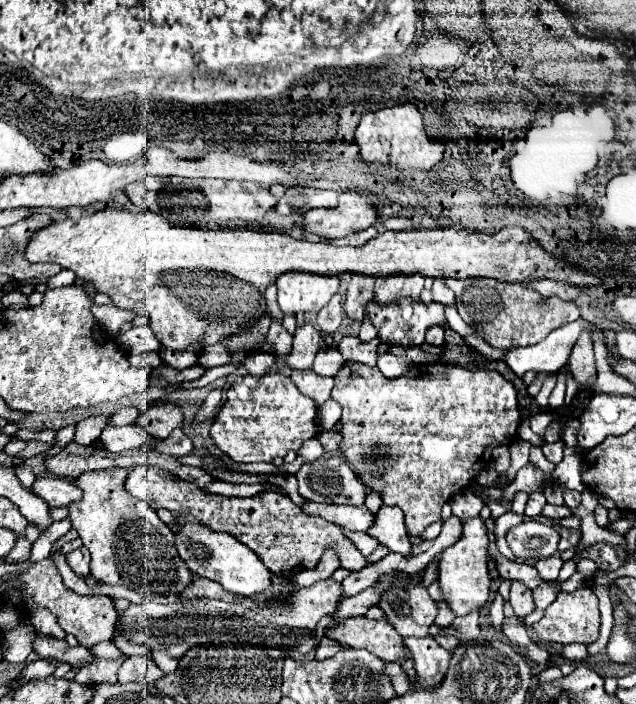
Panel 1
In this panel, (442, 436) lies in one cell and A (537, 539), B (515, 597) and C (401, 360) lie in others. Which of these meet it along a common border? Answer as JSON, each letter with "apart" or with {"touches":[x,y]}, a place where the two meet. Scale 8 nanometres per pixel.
{"A":"apart","B":"apart","C":{"touches":[391,376]}}

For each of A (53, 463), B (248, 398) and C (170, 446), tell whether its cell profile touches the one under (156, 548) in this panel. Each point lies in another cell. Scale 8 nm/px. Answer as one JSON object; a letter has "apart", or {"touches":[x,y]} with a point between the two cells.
{"A":{"touches":[100,469]},"B":"apart","C":"apart"}

